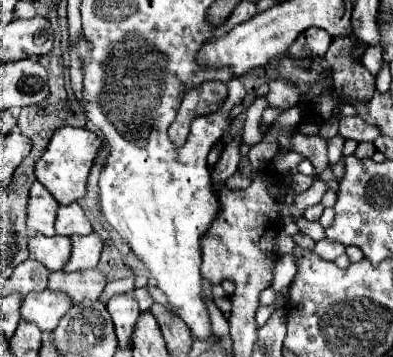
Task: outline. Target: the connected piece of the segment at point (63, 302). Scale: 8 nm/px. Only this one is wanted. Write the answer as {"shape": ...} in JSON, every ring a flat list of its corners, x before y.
{"shape":[[49,289,41,293,31,293,21,303,21,317,29,323,35,323,41,331,53,331,61,317,71,309,71,301,53,293]]}

